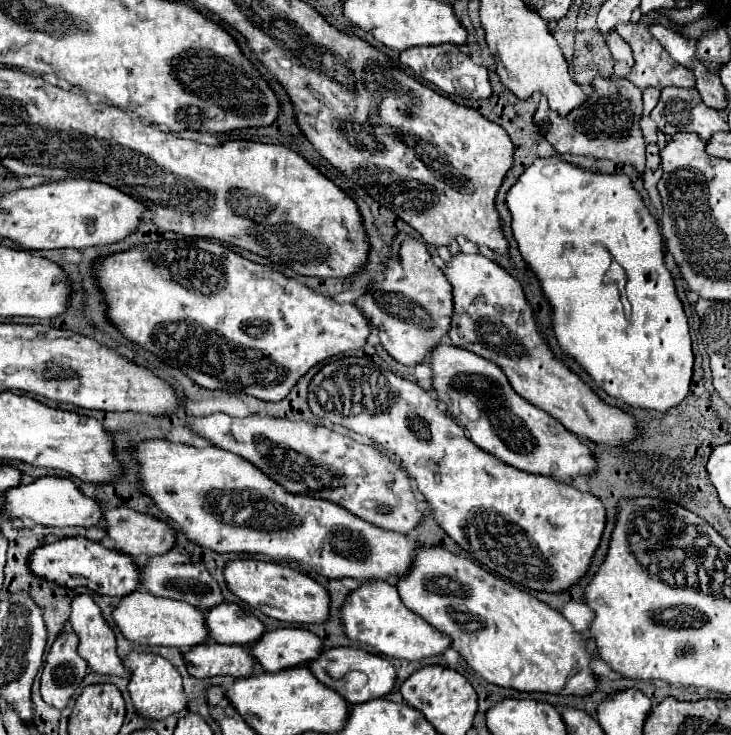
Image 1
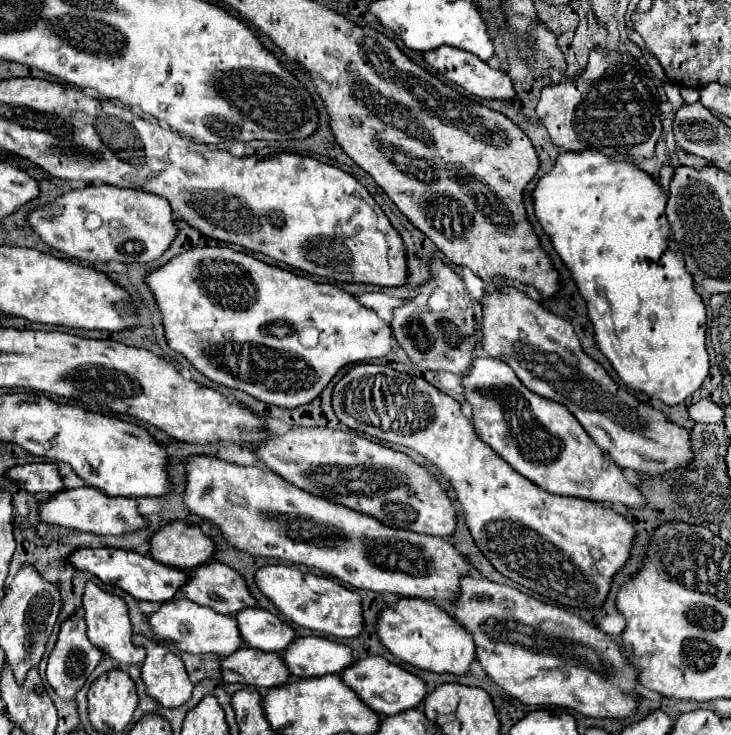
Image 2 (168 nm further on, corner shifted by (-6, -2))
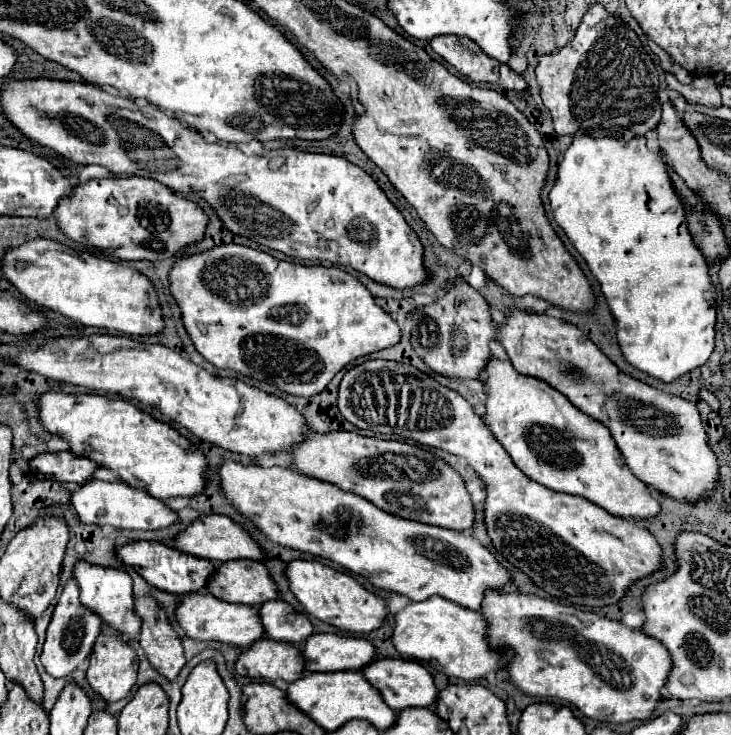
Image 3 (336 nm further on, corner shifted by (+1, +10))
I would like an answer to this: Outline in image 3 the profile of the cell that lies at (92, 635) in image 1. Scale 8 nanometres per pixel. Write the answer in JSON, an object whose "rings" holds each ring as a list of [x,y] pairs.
{"rings":[[[77,562],[73,572],[79,588],[81,588],[81,604],[101,616],[101,620],[115,630],[121,636],[135,638],[141,630],[141,618],[133,612],[133,588],[131,588],[131,576],[121,570],[109,570],[109,568],[97,568],[87,562]]]}

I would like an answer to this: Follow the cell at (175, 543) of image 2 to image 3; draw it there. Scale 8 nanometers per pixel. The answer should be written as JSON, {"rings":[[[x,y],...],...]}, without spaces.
{"rings":[[[207,514],[193,520],[183,532],[179,532],[173,538],[173,548],[197,558],[213,560],[213,562],[225,562],[225,560],[237,560],[237,558],[251,558],[251,560],[263,558],[263,550],[251,540],[251,536],[231,518],[221,514]]]}

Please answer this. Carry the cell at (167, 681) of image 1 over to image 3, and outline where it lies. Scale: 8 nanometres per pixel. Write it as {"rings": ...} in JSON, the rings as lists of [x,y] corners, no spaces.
{"rings":[[[137,598],[135,614],[143,620],[139,644],[149,664],[167,680],[175,680],[185,666],[185,656],[181,640],[169,626],[165,612],[153,598]]]}

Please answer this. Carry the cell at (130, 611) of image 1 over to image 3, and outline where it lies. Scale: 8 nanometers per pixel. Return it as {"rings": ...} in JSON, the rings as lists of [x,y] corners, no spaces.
{"rings":[[[193,592],[193,594],[181,596],[177,602],[177,608],[175,608],[175,618],[177,618],[179,626],[185,630],[185,634],[199,642],[217,640],[217,642],[227,642],[227,644],[247,648],[255,640],[263,638],[263,626],[261,626],[255,606],[231,604],[231,602],[217,600],[215,596],[209,596],[203,592]]]}

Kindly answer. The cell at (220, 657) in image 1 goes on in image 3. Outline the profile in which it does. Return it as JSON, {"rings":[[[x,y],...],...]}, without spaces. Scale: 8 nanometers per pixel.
{"rings":[[[261,638],[239,654],[235,662],[235,674],[261,680],[295,682],[303,674],[301,654],[289,642]]]}

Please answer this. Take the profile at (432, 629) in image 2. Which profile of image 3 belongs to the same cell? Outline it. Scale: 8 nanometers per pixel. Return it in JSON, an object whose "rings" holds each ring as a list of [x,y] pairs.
{"rings":[[[431,596],[423,602],[411,602],[405,610],[395,614],[393,646],[401,656],[429,662],[447,676],[475,680],[501,668],[501,658],[485,640],[485,626],[487,624],[479,612],[441,600],[441,596]]]}

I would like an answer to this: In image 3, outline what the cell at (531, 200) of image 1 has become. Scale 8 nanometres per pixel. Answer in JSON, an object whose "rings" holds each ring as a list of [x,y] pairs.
{"rings":[[[575,136],[571,146],[565,150],[565,158],[559,162],[557,180],[549,192],[549,200],[555,222],[583,256],[601,286],[615,318],[617,340],[625,360],[633,368],[663,382],[673,382],[703,366],[713,352],[715,308],[709,300],[715,292],[709,282],[707,264],[701,252],[691,244],[689,230],[685,228],[683,206],[679,196],[673,192],[665,164],[659,154],[645,146],[645,138],[641,136],[625,142],[617,138]]]}

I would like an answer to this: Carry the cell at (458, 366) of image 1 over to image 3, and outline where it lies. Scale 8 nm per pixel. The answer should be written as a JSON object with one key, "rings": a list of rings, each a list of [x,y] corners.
{"rings":[[[491,358],[485,366],[485,376],[487,378],[483,380],[483,384],[487,388],[487,400],[485,400],[483,422],[487,424],[487,428],[493,432],[497,442],[507,450],[507,454],[523,474],[527,474],[531,480],[541,482],[551,490],[583,496],[621,518],[657,516],[659,502],[655,494],[649,492],[649,488],[641,480],[637,480],[633,472],[629,472],[627,464],[623,462],[615,446],[615,440],[611,438],[609,430],[601,426],[601,422],[595,422],[587,414],[577,410],[561,392],[551,388],[547,382],[519,374],[509,360]]]}

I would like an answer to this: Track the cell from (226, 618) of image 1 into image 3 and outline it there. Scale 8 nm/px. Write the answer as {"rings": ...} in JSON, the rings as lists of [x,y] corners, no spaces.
{"rings":[[[269,600],[261,604],[259,616],[265,628],[265,636],[271,640],[301,644],[313,632],[311,622],[303,614],[297,614],[283,600]]]}

